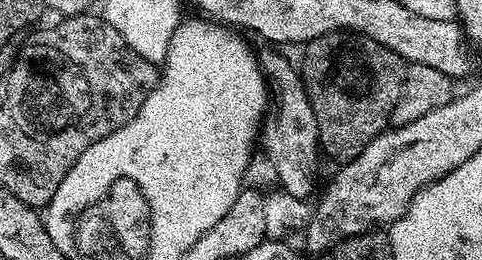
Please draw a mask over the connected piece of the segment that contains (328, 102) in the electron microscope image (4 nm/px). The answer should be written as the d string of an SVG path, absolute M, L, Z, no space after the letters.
M328 32L304 45L305 57L299 60L301 81L309 95L311 106L315 110L317 123L317 140L321 143L321 151L326 157L344 162L353 160L371 143L379 133L390 127L389 116L395 110L395 102L399 102L399 94L403 94L403 78L407 67L387 46L379 46L366 36L357 32Z

